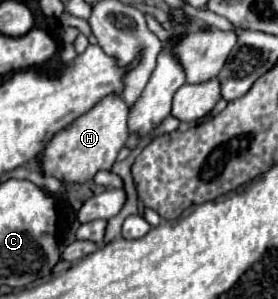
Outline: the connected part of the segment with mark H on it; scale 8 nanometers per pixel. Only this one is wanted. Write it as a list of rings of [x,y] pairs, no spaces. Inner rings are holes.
[[[107,96],[95,104],[87,114],[79,116],[69,128],[61,130],[45,148],[39,158],[39,170],[45,176],[53,176],[61,182],[83,184],[93,180],[99,170],[111,170],[119,150],[125,146],[127,130],[127,104],[119,96]]]

